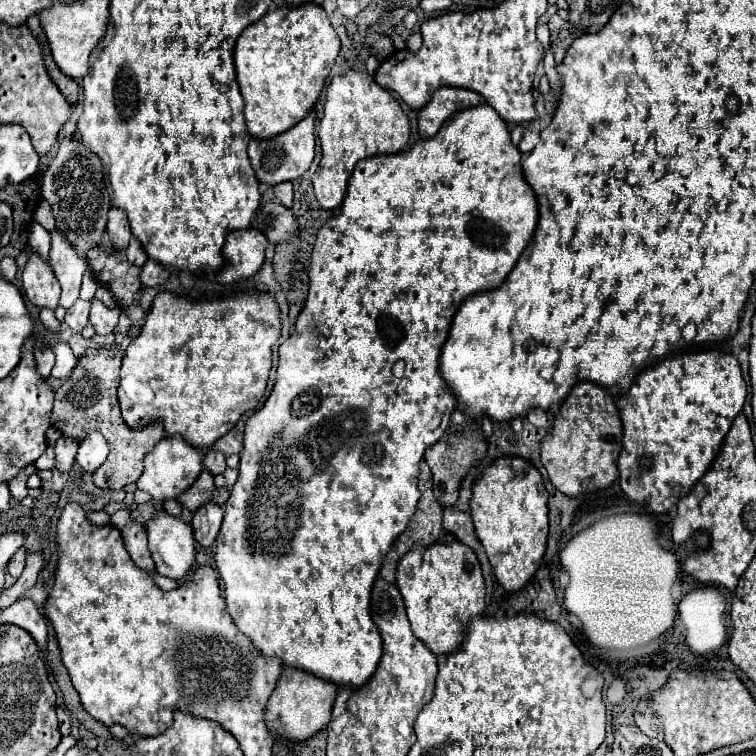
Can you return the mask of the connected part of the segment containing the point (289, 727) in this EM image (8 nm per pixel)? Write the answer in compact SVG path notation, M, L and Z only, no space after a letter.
M284 667L280 681L266 707L266 723L274 737L288 741L306 741L326 727L330 721L332 703L336 699L336 685L332 681L324 681L308 671Z

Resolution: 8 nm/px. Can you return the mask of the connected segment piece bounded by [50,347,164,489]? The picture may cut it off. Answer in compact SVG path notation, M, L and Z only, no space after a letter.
M110 347L110 349L86 349L86 353L78 359L72 375L62 383L62 389L56 391L54 409L52 409L52 425L58 427L68 437L76 437L78 441L84 439L92 431L100 431L106 441L110 443L110 455L106 463L92 475L94 485L100 489L122 489L128 483L134 483L142 475L142 459L154 445L164 437L162 425L150 425L144 429L130 429L126 427L120 405L118 405L118 381L120 381L120 365L122 365L124 351Z

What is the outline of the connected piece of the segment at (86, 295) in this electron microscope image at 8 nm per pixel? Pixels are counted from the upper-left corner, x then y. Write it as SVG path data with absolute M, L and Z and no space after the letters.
M88 267L88 271L84 273L82 291L80 291L82 299L92 299L94 293L96 293L96 289L98 289L98 283L96 283L96 279L94 279L94 275L92 275L92 271L90 271L90 267Z

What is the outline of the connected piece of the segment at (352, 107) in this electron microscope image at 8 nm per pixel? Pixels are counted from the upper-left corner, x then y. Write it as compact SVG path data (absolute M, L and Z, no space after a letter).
M348 69L346 73L332 77L326 89L326 105L318 127L318 137L322 145L322 161L312 177L312 185L318 203L324 209L334 209L342 205L348 179L360 159L380 153L398 153L404 149L410 139L410 121L394 95L378 87L368 71Z

